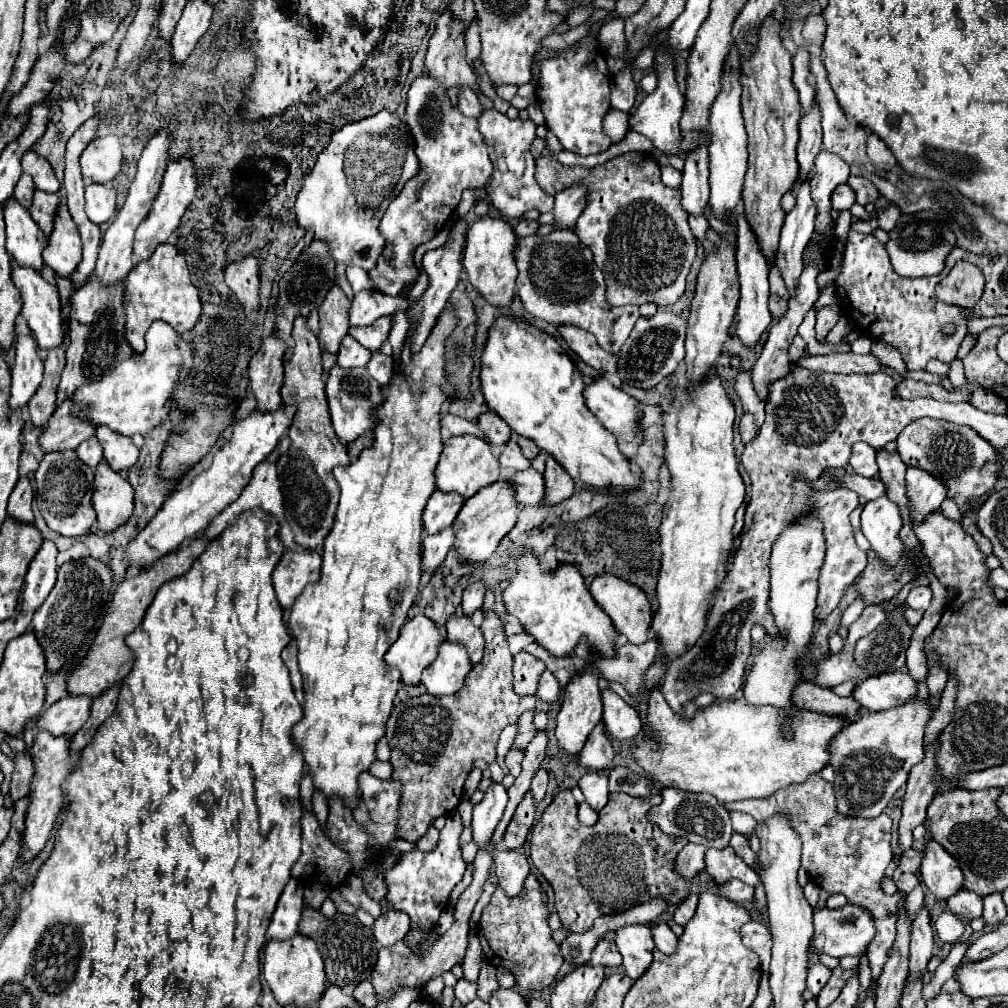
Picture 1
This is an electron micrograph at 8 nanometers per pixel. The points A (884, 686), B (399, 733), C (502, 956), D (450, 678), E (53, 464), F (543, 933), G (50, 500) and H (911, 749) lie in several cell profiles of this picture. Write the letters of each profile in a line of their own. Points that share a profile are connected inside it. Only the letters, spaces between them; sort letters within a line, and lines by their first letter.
A
B
C F
D
E G
H

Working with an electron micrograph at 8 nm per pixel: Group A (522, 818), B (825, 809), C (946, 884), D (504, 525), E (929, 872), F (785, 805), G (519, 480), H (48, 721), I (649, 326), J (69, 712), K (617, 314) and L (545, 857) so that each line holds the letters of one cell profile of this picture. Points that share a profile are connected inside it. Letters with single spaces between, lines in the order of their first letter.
A
B F
C E
D
G
H J
I
K
L

